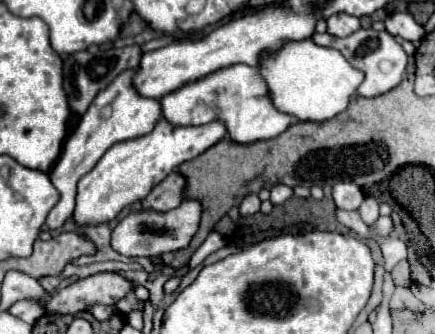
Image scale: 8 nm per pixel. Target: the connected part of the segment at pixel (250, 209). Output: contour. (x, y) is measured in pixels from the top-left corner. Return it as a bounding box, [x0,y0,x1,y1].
[239,194,261,218]

